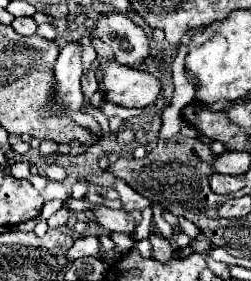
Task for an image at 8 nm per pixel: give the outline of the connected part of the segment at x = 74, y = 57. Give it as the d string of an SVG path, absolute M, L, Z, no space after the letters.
M70 42L60 50L60 56L56 60L56 92L54 92L54 102L60 102L56 106L64 106L68 112L68 116L80 124L86 126L88 130L94 130L100 134L100 126L94 118L78 112L80 106L84 104L84 94L80 90L80 76L84 72L82 66L82 50L80 50L80 42Z

